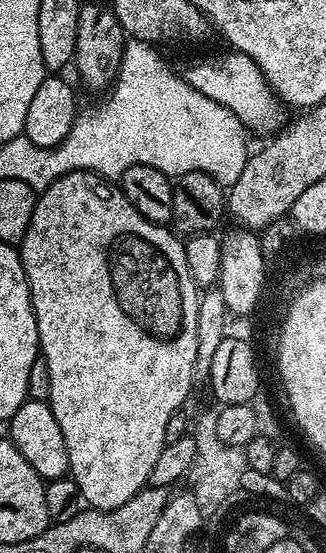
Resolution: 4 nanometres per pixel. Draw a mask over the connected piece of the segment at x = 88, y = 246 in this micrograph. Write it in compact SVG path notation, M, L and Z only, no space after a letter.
M71 172L65 176L59 176L46 191L39 193L36 197L36 209L30 218L30 226L26 230L26 234L22 237L18 245L20 261L24 267L24 273L28 279L28 289L32 295L32 309L36 315L38 322L38 338L40 339L40 356L46 362L46 366L50 370L50 394L48 395L48 405L52 407L54 418L58 418L58 426L62 429L62 438L66 438L66 450L68 451L68 470L72 480L78 486L80 491L80 499L89 508L97 508L99 512L106 510L114 510L118 506L122 506L122 502L130 502L130 498L134 498L134 494L138 494L152 479L152 471L154 470L154 462L158 462L158 454L162 454L164 449L164 439L166 438L166 426L170 423L170 418L174 418L176 412L181 411L185 407L184 403L188 400L188 395L194 387L194 366L198 358L198 306L200 305L201 293L196 287L194 278L190 278L190 266L186 266L186 254L184 253L184 245L181 237L175 231L169 230L162 224L150 222L142 214L138 214L138 210L132 205L124 193L120 191L115 183L109 182L105 177L96 175L95 172Z

